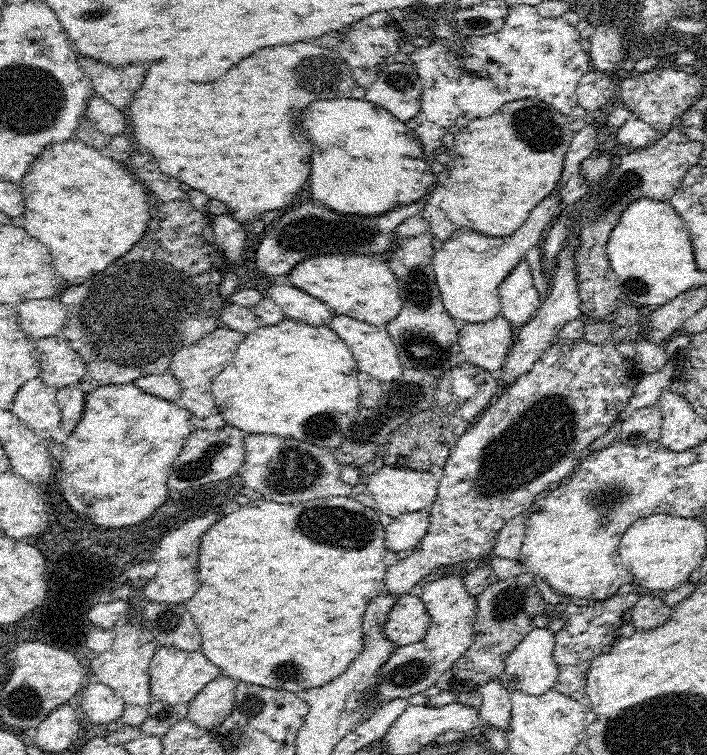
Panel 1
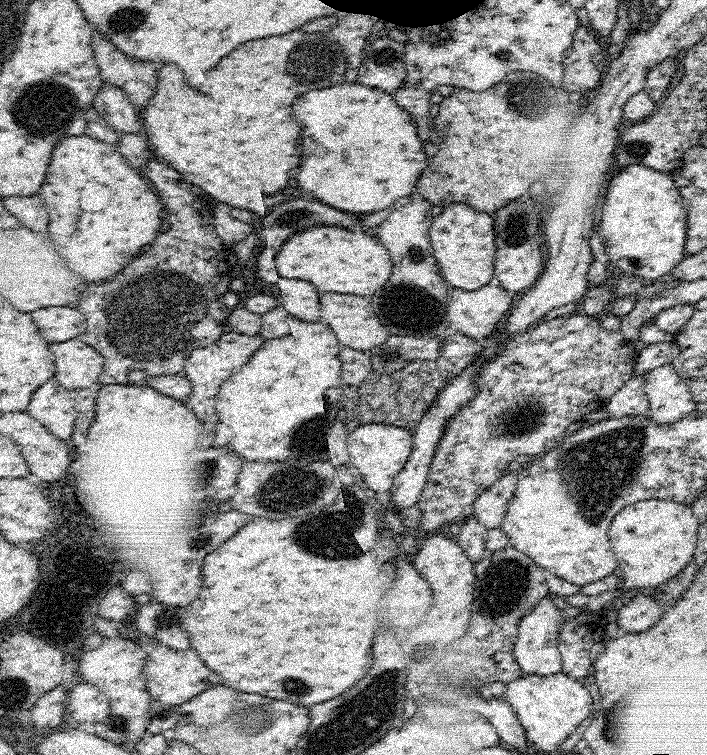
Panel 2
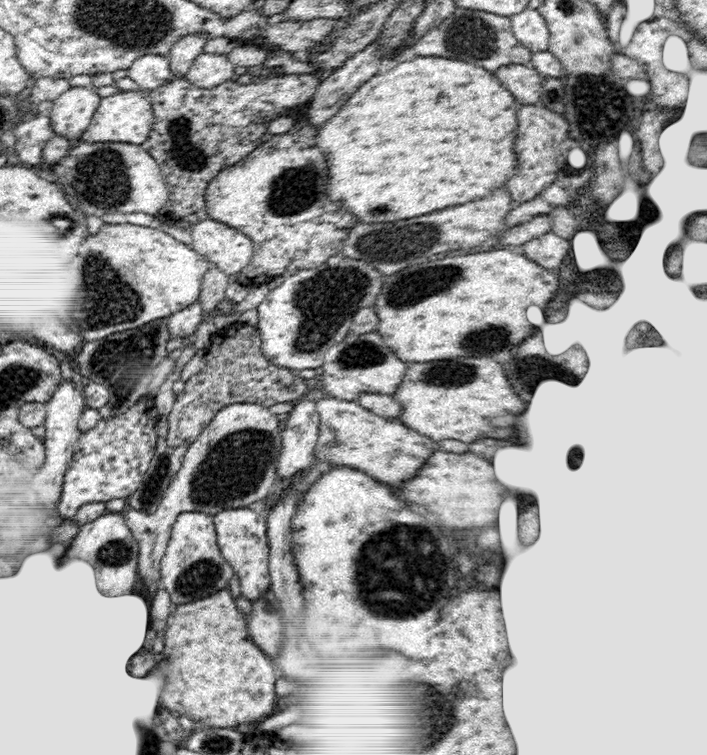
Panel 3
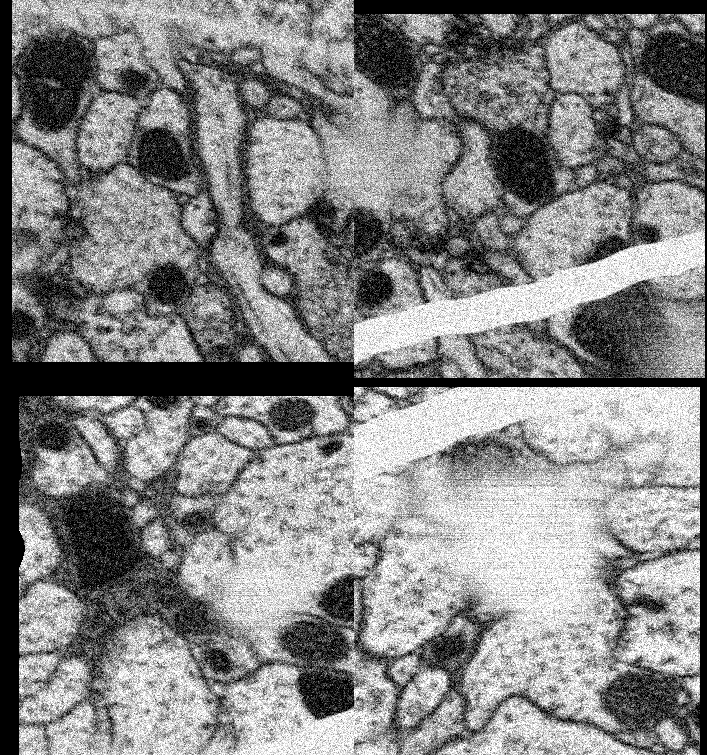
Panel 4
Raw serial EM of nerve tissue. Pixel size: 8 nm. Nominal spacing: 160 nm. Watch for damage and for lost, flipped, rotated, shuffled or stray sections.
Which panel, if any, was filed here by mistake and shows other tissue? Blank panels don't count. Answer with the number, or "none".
none

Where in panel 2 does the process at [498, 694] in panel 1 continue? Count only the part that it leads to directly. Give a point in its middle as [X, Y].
[499, 710]

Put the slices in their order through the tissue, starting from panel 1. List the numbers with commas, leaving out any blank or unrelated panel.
1, 2, 4, 3

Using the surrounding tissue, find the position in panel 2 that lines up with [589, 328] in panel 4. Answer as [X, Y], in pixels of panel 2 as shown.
[566, 464]

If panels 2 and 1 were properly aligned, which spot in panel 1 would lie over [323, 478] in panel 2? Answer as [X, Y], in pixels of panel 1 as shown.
[331, 470]

